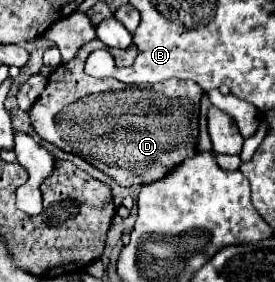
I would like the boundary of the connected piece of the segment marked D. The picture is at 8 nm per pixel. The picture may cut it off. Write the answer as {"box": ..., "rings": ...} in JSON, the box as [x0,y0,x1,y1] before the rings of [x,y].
{"box":[29,39,203,187],"rings":[[[99,39],[87,43],[69,63],[59,65],[49,75],[45,91],[29,109],[31,127],[41,139],[83,157],[123,187],[153,183],[169,167],[195,153],[203,91],[193,81],[177,79],[155,85],[125,85],[113,77],[89,77],[83,65],[95,49],[105,49],[105,45]]]}

